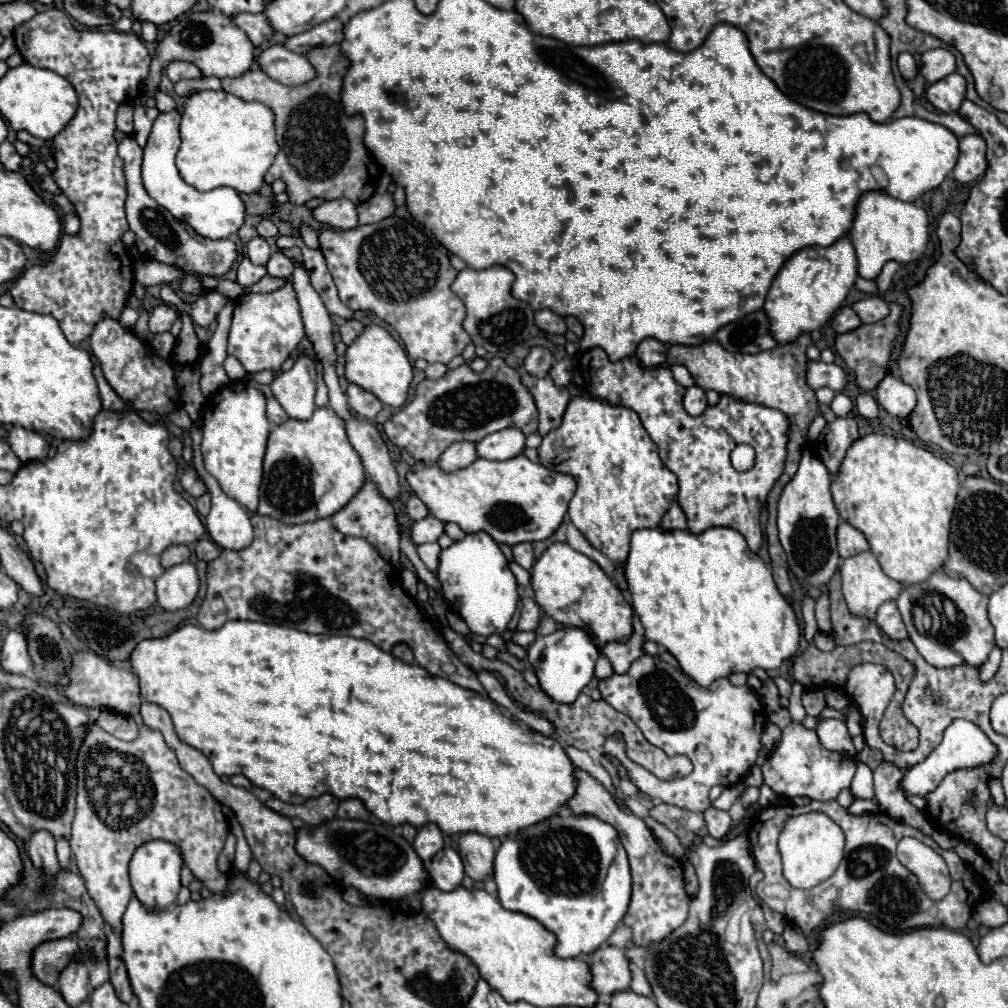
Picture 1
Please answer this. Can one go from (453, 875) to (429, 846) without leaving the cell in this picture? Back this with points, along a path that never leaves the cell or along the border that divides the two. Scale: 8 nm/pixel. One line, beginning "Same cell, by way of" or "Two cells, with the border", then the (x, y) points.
Two cells, with the border (426, 865), (429, 865), (431, 863), (431, 860), (434, 859), (434, 857), (438, 855), (438, 853), (442, 851), (442, 849), (444, 848)

